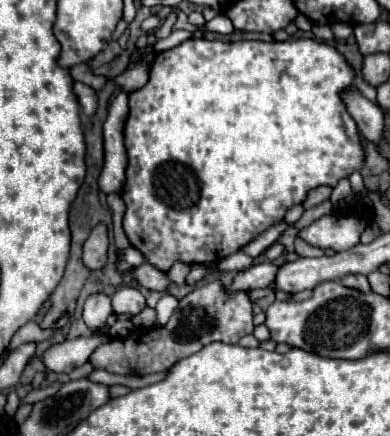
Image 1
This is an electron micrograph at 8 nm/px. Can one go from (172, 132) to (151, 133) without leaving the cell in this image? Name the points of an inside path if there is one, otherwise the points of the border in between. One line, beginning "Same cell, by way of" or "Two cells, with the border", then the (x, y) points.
Same cell, by way of (161, 134)

